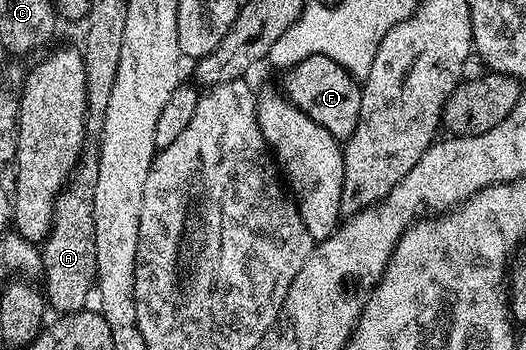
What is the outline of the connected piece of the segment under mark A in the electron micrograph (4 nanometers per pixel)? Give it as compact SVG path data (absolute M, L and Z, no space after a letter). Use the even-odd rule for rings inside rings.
M94 148L83 149L69 182L62 187L58 199L54 201L54 219L50 234L41 243L42 274L46 278L44 297L51 311L59 315L72 314L87 305L86 297L91 297L92 283L96 278L96 244L94 243L94 181L98 175L98 151Z

